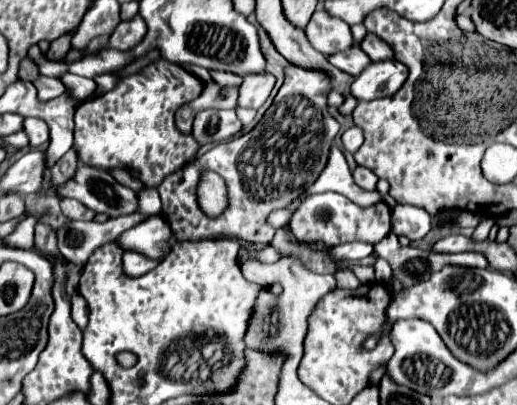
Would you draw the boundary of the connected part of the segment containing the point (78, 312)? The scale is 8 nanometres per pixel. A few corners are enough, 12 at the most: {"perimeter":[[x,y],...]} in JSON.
{"perimeter":[[80,293],[70,297],[72,317],[80,329],[88,325],[88,305]]}

